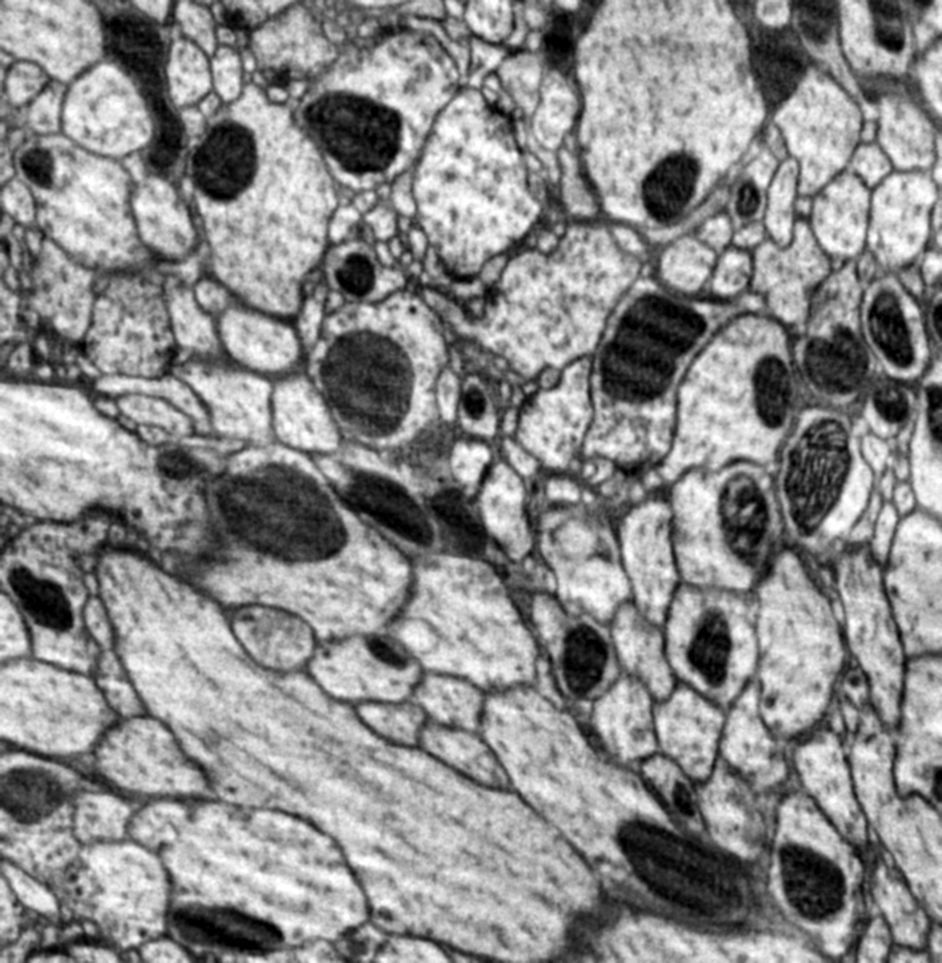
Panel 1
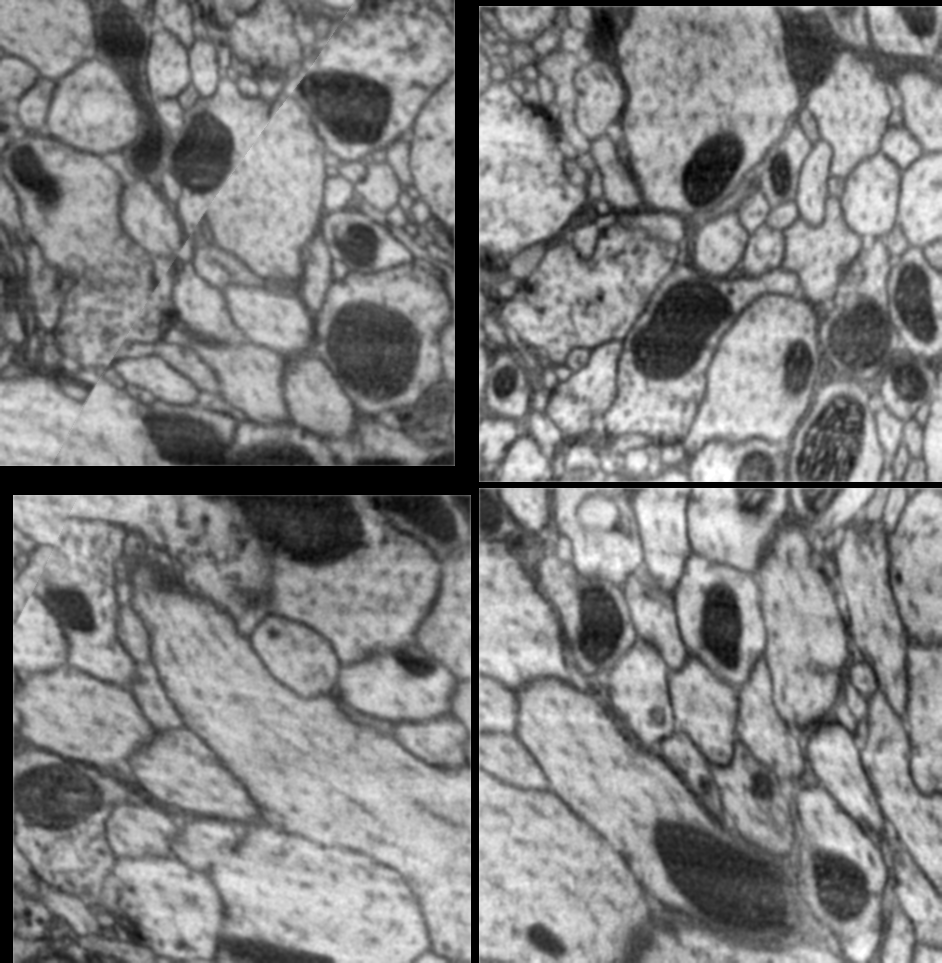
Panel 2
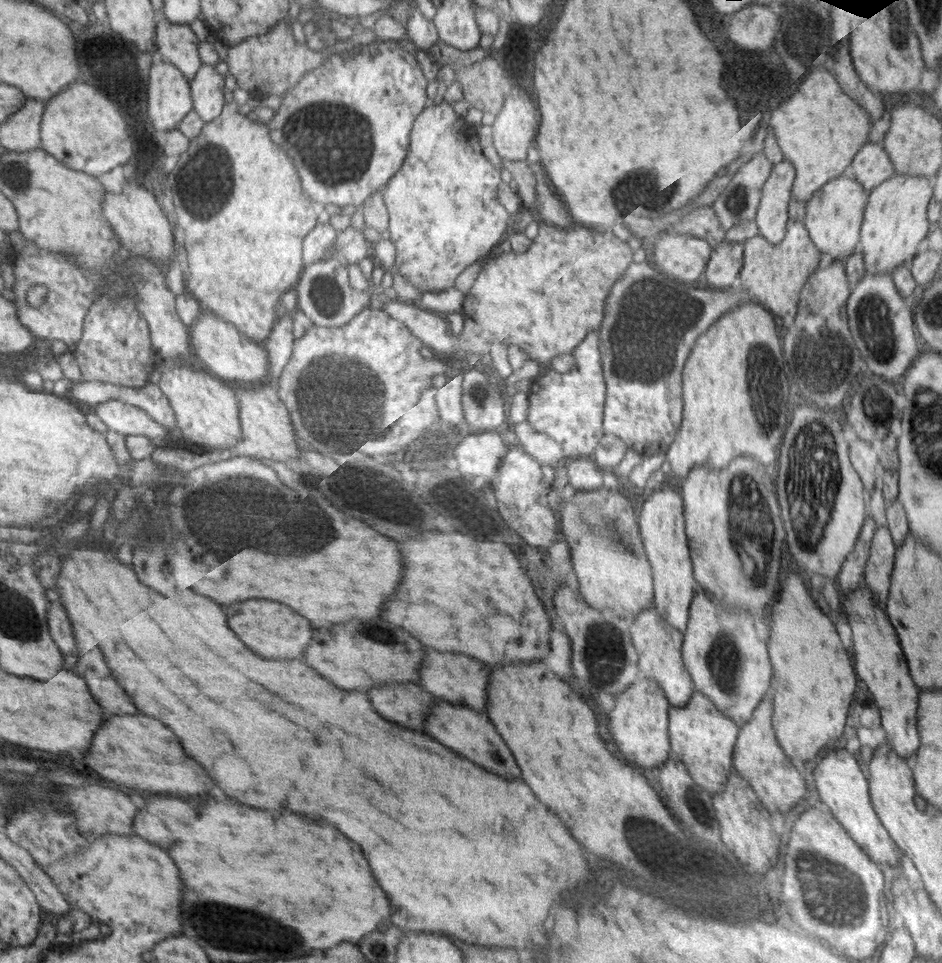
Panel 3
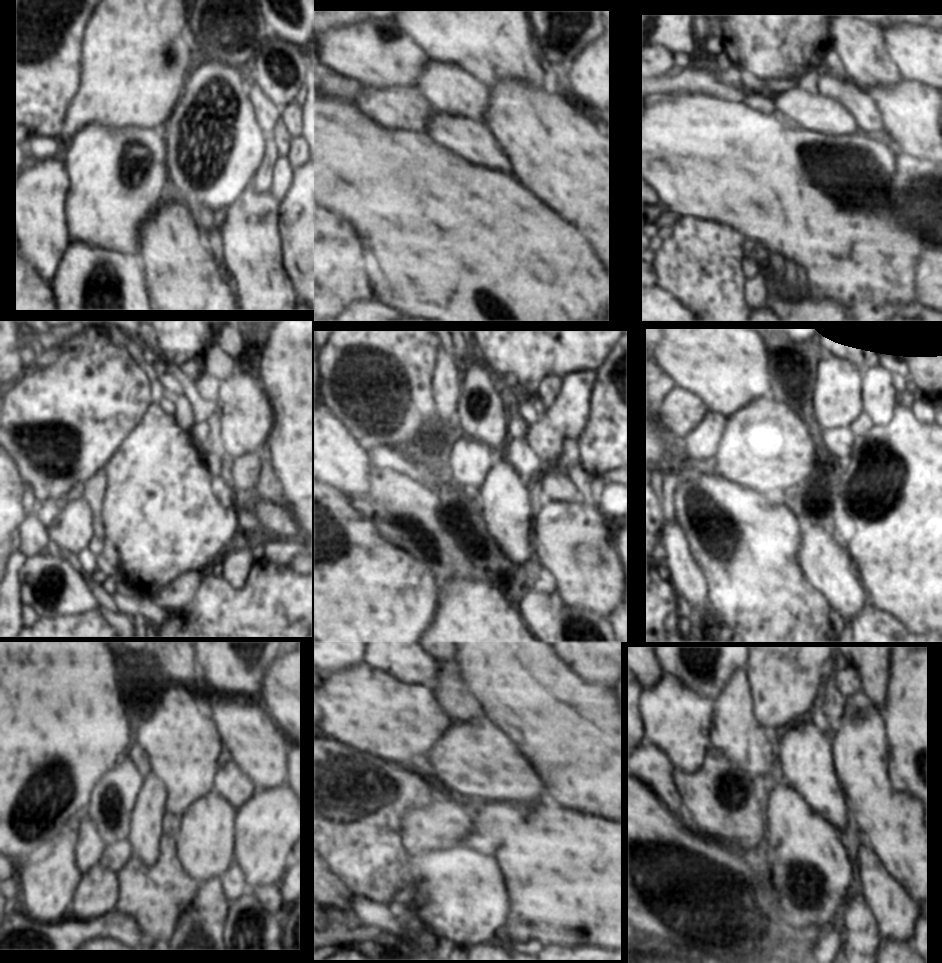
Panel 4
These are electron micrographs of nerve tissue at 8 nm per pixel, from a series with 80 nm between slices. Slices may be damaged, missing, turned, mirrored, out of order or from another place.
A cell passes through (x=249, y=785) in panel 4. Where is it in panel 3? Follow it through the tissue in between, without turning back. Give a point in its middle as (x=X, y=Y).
(x=872, y=168)

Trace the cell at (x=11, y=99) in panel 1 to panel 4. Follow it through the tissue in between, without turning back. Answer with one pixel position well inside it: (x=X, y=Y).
(x=682, y=412)

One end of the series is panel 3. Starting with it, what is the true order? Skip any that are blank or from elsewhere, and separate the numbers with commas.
3, 1, 2, 4

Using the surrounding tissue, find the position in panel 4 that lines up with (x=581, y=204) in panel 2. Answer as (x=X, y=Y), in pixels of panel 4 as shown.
(x=228, y=530)

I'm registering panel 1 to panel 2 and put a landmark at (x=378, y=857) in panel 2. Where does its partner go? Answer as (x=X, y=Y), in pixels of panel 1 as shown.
(x=328, y=827)

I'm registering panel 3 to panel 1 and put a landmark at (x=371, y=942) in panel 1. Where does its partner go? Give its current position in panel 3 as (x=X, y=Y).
(x=400, y=946)

